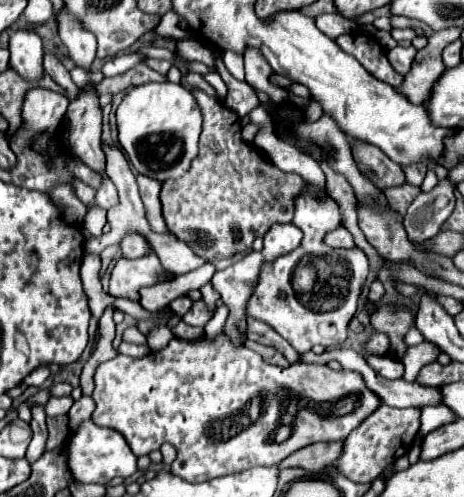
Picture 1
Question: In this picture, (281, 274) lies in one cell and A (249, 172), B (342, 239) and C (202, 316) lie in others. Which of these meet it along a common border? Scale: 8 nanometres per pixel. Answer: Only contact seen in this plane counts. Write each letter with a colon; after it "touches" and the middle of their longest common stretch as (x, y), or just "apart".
A: touches (295, 202)
B: touches (335, 247)
C: apart

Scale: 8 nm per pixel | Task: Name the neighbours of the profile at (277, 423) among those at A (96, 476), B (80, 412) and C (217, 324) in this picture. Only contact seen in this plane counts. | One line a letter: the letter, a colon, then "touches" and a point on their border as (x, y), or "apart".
A: touches (120, 434)
B: touches (94, 407)
C: touches (214, 337)

